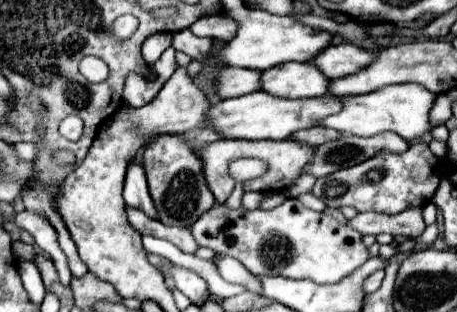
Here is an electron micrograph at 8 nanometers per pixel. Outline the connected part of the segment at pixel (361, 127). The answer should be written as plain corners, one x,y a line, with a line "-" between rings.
417,83
391,85
391,87
383,87
375,93
345,97
343,101
347,101
347,105
343,107
343,111
327,117
327,121
323,121
323,127
333,127
345,135
359,135
359,137
373,137
377,133
393,131
393,133
401,135
403,139
413,141
433,129
429,111
435,105
435,99
437,99
435,93
427,91
423,85
417,85

